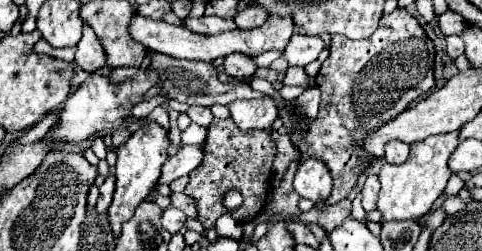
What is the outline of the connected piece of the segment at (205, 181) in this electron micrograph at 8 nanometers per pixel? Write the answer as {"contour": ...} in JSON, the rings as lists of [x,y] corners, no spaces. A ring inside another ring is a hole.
{"contour":[[[213,118],[209,124],[209,134],[205,138],[205,152],[203,152],[203,164],[195,168],[189,176],[189,184],[185,186],[185,194],[191,196],[199,210],[199,222],[205,228],[213,228],[215,220],[229,212],[223,204],[223,198],[229,190],[237,190],[243,196],[243,204],[231,212],[231,216],[237,222],[249,222],[253,220],[261,208],[267,202],[269,190],[271,190],[271,162],[277,154],[275,140],[271,138],[271,132],[259,130],[259,132],[241,132],[235,128],[235,122],[231,118]]]}

